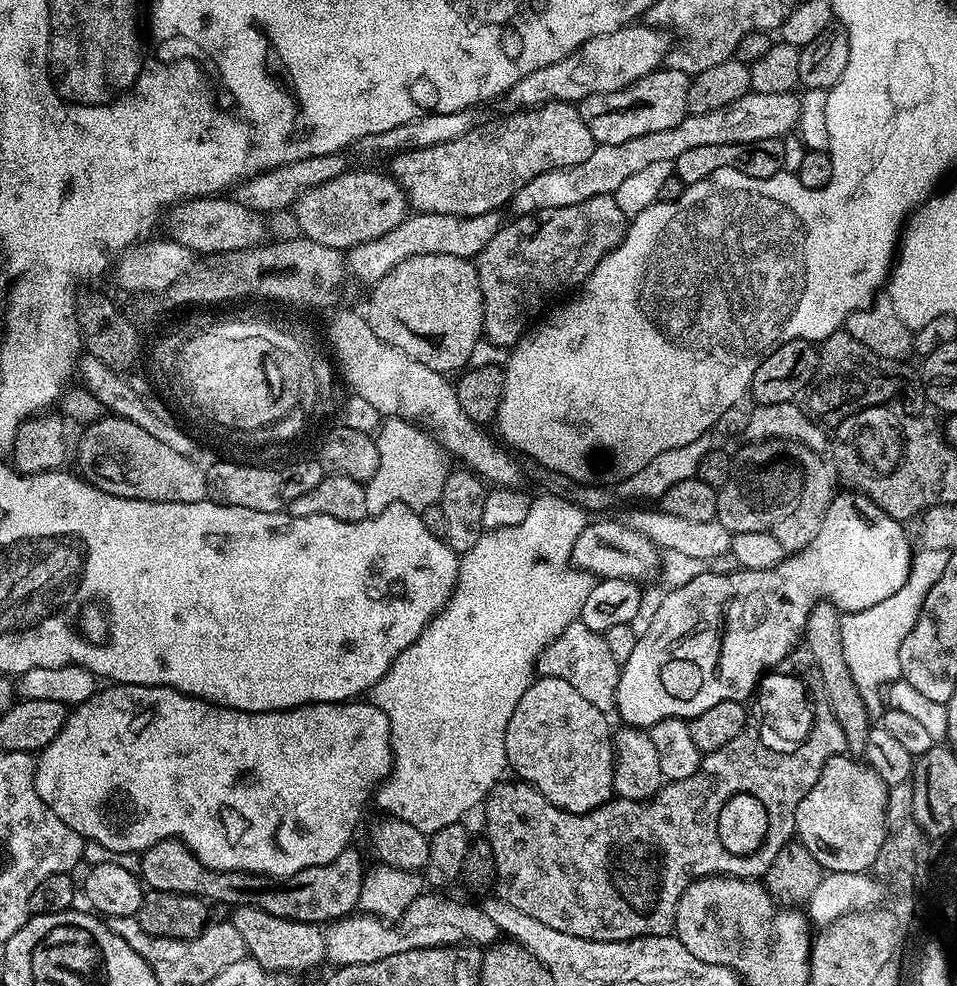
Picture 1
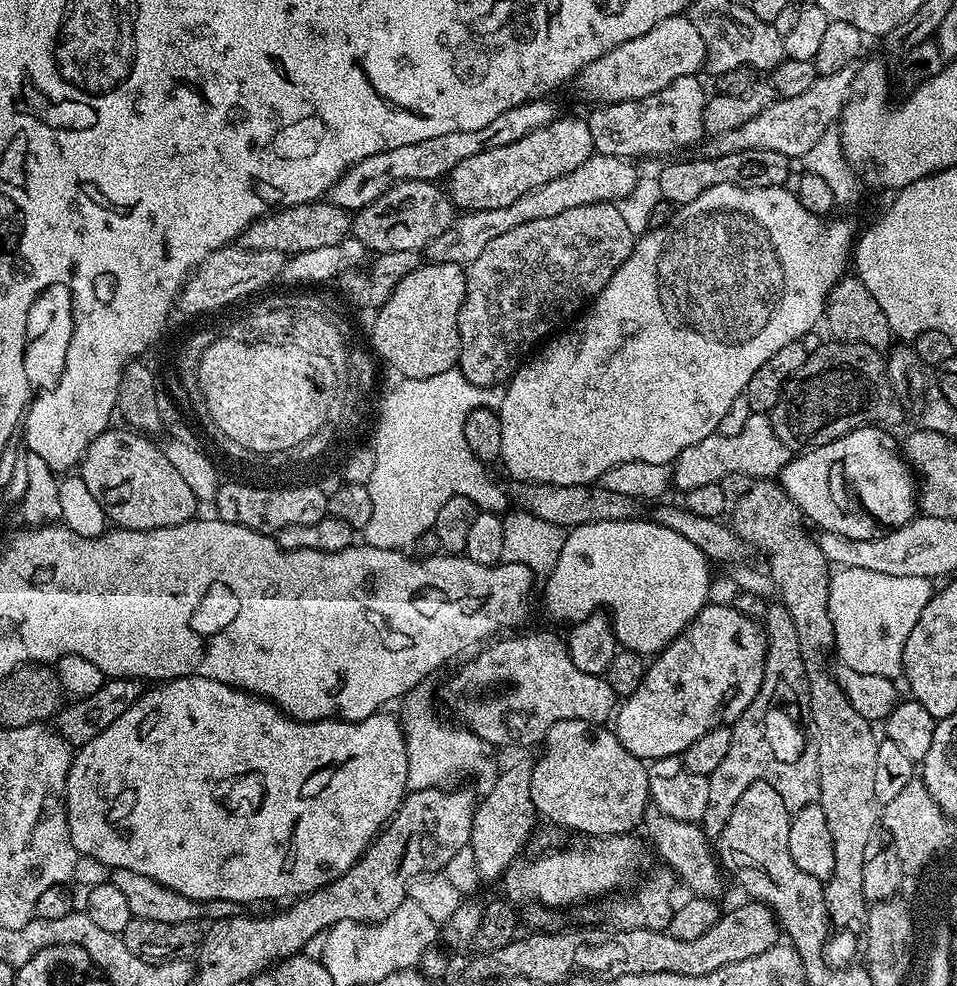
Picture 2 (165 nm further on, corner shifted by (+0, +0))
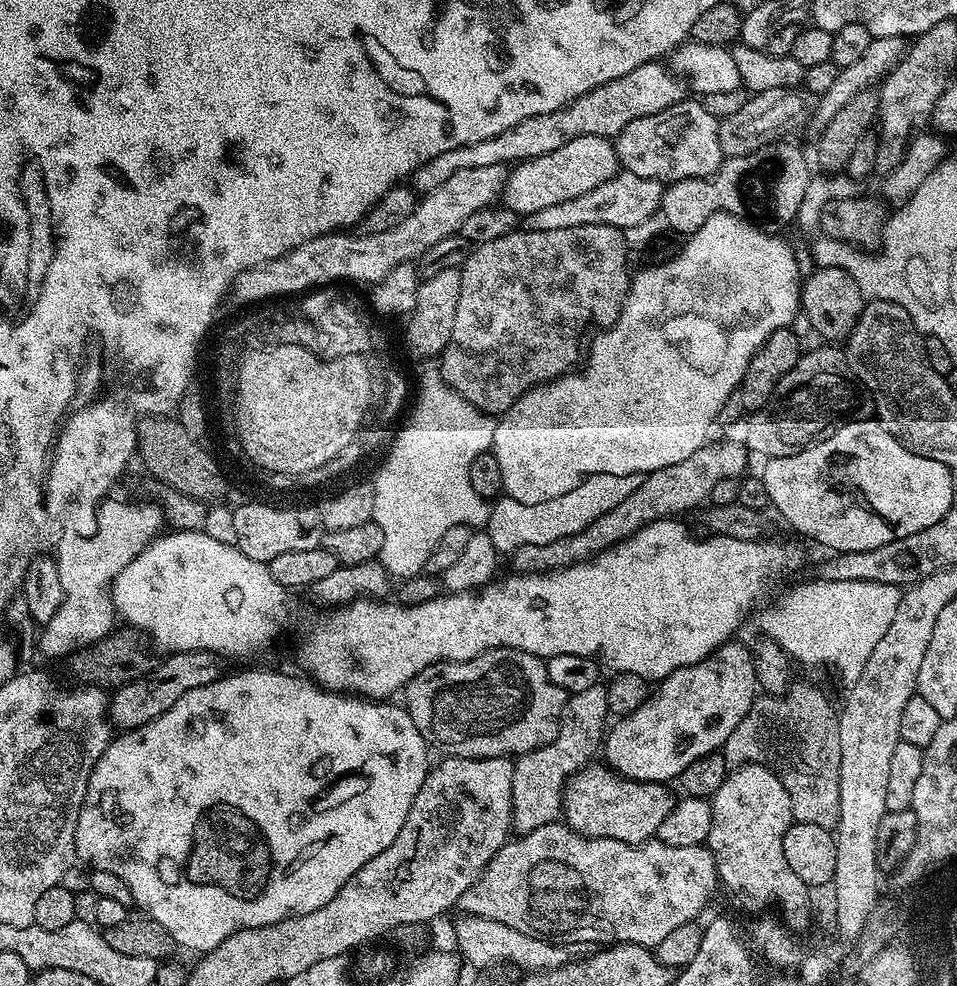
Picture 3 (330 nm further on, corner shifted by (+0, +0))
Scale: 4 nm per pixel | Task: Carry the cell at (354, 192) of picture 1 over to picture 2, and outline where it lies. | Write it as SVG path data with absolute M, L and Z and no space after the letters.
M398 182L382 198L370 202L351 217L351 235L360 244L365 244L372 254L410 250L420 252L427 249L438 234L445 232L458 215L451 196L439 183Z

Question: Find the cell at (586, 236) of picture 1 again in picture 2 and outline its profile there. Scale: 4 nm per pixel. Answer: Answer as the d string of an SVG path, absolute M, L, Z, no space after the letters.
M615 203L573 206L571 210L565 210L563 214L554 214L554 218L534 218L534 222L522 222L522 226L514 226L514 230L506 230L506 234L494 238L494 242L490 242L490 246L486 246L486 250L482 250L482 254L478 254L478 258L474 258L474 262L467 265L466 268L465 300L462 302L460 310L459 372L470 383L477 384L485 390L491 387L492 384L503 385L511 380L512 375L516 373L516 369L525 363L526 357L537 345L547 341L557 330L563 329L585 305L601 292L606 286L606 282L610 282L610 278L614 278L614 270L618 270L618 266L622 266L622 262L626 262L626 258L630 258L633 243L634 233L630 230L630 226L626 226L620 209Z

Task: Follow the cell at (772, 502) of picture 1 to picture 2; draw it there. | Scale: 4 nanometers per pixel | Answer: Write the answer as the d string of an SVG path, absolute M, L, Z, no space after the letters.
M769 478L766 480L756 480L749 493L743 498L738 498L736 504L731 505L730 508L730 527L733 532L736 532L738 538L744 539L752 550L757 553L768 552L768 565L767 569L770 571L774 582L776 583L778 590L778 600L783 604L784 608L790 614L792 619L792 625L794 630L798 630L798 642L800 643L800 649L802 650L802 659L804 660L804 675L806 677L806 689L808 688L808 716L812 719L812 736L816 739L816 745L814 745L814 751L816 753L816 759L818 760L819 770L819 781L821 782L820 799L818 801L822 814L826 814L826 826L830 826L830 838L834 842L834 870L828 876L828 879L824 885L825 898L827 900L827 906L829 910L829 918L831 923L838 929L840 928L852 928L856 923L863 921L866 916L866 899L863 890L863 878L866 875L866 869L869 867L869 848L871 846L871 838L873 837L873 825L877 824L882 819L882 805L880 799L874 794L874 769L876 765L876 759L878 758L878 736L872 733L874 730L873 725L869 723L869 720L864 718L862 714L858 714L857 710L854 710L850 702L847 700L838 682L836 681L833 673L829 671L830 665L828 666L828 652L830 653L835 649L836 638L834 636L834 622L832 621L832 615L828 609L828 599L830 598L830 586L828 585L830 579L830 565L828 559L822 554L819 543L815 539L812 540L808 537L806 531L804 531L804 524L800 521L800 512L802 512L801 505L797 504L787 492L782 489L781 485L777 483L775 479Z

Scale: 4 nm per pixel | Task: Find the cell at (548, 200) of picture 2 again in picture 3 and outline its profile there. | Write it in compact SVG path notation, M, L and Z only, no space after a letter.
M623 170L610 177L602 186L594 186L594 190L586 190L579 198L570 198L566 202L558 202L555 206L545 206L543 210L534 210L534 214L523 217L523 231L534 230L566 230L570 226L614 226L621 230L637 225L638 222L650 218L650 214L659 212L665 185L654 178L638 178L638 174L630 174Z

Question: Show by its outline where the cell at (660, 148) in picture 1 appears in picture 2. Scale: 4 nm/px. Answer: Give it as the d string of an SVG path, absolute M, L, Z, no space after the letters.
M851 66L836 74L817 75L806 94L798 94L795 98L778 98L766 106L762 114L738 126L738 130L726 130L726 134L708 136L702 144L703 155L722 158L722 154L734 154L742 150L778 150L778 154L789 158L803 157L808 150L813 149L814 142L841 119L856 74L857 69Z

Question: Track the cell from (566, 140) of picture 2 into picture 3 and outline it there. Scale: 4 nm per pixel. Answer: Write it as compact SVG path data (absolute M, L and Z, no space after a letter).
M586 134L582 138L573 138L566 146L558 146L542 158L521 160L507 173L502 193L503 207L514 210L517 217L534 214L534 210L543 210L545 206L555 206L570 198L579 198L586 190L602 186L610 177L621 171L620 160L616 157L616 145L607 136Z

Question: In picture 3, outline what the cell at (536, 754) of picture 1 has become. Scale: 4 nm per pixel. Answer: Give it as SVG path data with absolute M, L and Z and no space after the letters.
M589 762L564 785L562 820L579 836L614 838L627 844L642 844L655 837L674 803L671 787L625 780L603 763Z

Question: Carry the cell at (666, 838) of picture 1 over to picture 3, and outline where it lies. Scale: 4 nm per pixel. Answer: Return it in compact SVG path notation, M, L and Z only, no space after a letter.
M793 683L784 697L794 698L790 728L776 724L778 718L772 696L757 695L746 718L742 718L744 724L738 722L734 734L726 738L724 747L728 755L724 758L732 766L754 764L772 771L790 796L795 823L835 829L839 822L839 767L842 763L837 705L832 705L823 690L812 684Z

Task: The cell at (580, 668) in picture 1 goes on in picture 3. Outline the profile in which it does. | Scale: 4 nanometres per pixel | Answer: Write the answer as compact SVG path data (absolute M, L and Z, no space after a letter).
M495 648L489 652L478 654L469 660L441 660L439 664L432 664L426 670L419 672L402 689L403 696L403 707L407 708L414 726L422 734L425 742L431 745L433 749L441 748L444 754L448 756L461 756L462 758L470 758L471 760L474 758L498 758L499 756L515 758L525 756L526 753L532 752L535 748L546 746L555 738L556 731L560 729L560 718L566 711L566 693L558 686L554 686L554 682L550 682L547 663L541 657L534 654L526 654L525 652L510 650L509 648Z

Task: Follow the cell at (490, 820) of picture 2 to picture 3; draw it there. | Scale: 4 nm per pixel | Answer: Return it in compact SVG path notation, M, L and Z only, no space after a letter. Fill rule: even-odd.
M603 683L590 690L573 692L567 697L566 711L560 718L560 729L546 746L535 748L525 756L515 757L512 769L512 832L523 834L538 830L538 826L557 823L562 816L564 785L579 772L592 756L601 751L606 736L610 713L607 708L607 690ZM608 720L608 721L607 721ZM605 723L605 724L604 724Z

